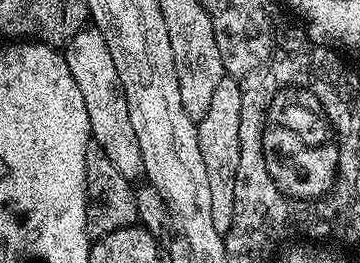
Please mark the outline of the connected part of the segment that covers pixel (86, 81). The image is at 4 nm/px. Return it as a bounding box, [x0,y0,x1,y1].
[65,27,143,179]

